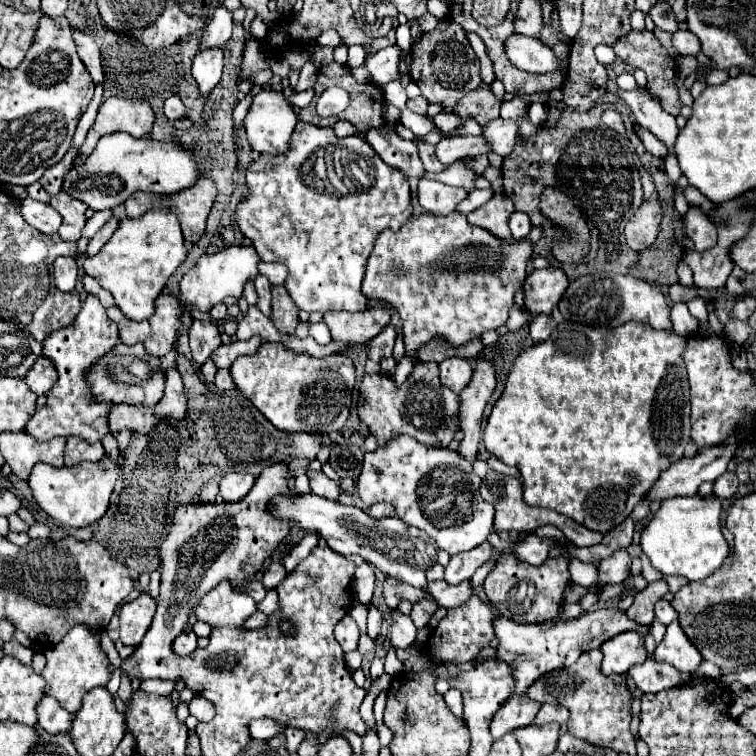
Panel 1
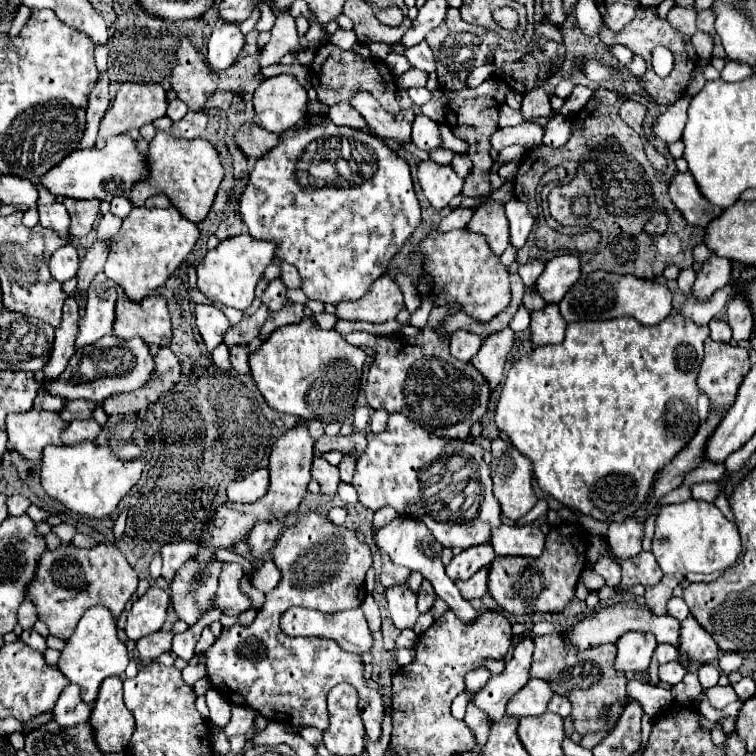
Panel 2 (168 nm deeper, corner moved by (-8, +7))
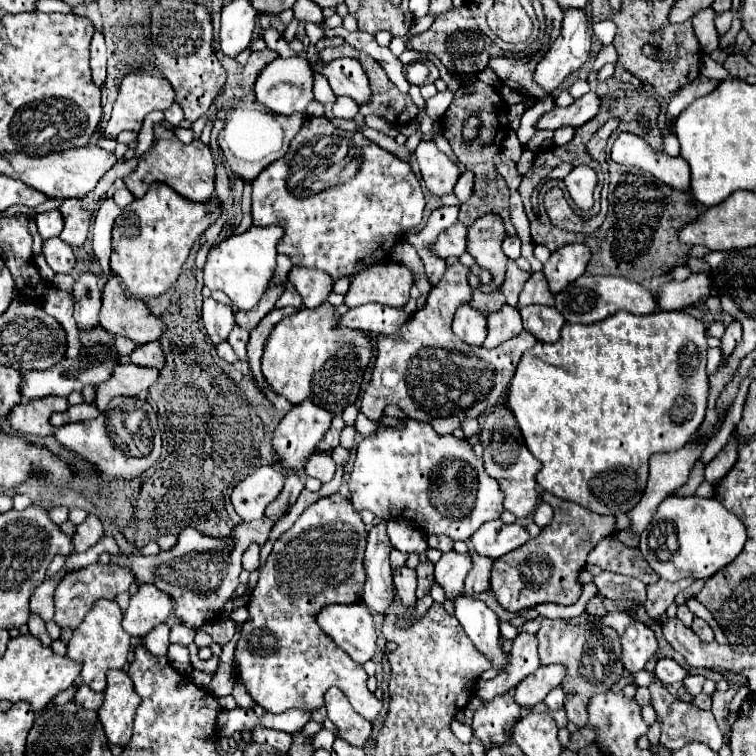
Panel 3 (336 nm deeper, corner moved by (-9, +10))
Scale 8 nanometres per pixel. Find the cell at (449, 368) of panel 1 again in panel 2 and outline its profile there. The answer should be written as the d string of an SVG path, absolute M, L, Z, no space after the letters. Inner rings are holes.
M455 330L451 334L451 354L463 362L471 362L481 348L483 338L469 330Z

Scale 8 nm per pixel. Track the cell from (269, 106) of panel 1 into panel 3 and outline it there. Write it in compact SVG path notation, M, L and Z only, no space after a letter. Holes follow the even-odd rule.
M300 57L272 61L256 79L254 95L256 95L258 103L262 103L266 109L270 109L276 115L292 115L296 111L306 111L306 105L314 99L310 63L306 59L300 59Z

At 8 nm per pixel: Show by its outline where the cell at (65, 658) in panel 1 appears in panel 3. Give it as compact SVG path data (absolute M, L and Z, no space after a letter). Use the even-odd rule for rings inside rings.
M98 599L84 621L74 629L74 635L68 643L66 657L72 661L78 661L82 665L82 681L92 691L104 691L106 689L106 671L108 669L122 669L128 661L130 651L130 635L122 629L122 611L116 601Z

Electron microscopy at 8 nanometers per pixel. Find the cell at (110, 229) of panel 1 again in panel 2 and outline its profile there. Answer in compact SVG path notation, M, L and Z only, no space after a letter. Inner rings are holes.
M95 242L83 262L81 262L81 268L77 272L77 292L81 296L87 294L87 288L89 288L89 282L95 278L95 274L99 274L103 270L103 264L107 260L107 252L109 252L109 244L107 242Z

